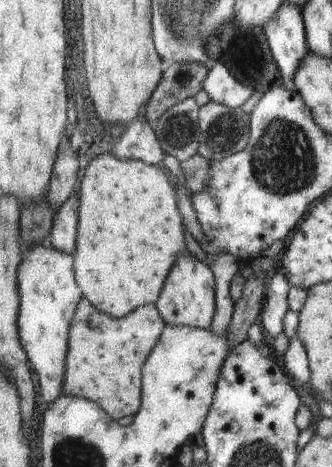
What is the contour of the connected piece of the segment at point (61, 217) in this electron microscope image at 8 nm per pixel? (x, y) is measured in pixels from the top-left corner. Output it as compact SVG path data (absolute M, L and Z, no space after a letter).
M75 192L71 193L65 204L58 210L54 218L54 227L50 244L68 252L72 252L76 247L76 228L79 226L80 197Z

